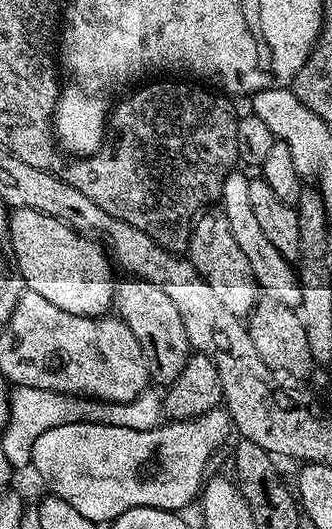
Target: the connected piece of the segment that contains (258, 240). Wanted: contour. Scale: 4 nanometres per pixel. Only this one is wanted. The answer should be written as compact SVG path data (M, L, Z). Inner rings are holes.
M232 172L223 182L221 195L221 213L229 220L229 232L233 232L233 240L237 240L241 252L245 252L245 260L249 260L251 274L255 277L255 285L263 290L268 299L280 302L286 306L297 308L301 304L301 288L296 267L287 261L273 244L269 244L265 232L261 232L261 224L257 224L257 216L253 212L253 204L249 204L249 178L248 175Z

